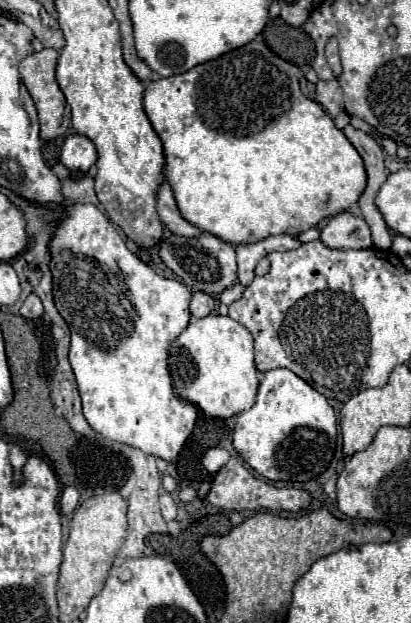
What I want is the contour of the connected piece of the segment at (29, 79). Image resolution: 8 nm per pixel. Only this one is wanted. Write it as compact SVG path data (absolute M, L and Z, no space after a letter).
M42 49L40 53L28 55L20 63L22 81L24 81L30 97L34 99L36 109L38 109L38 117L40 117L40 137L44 141L62 137L68 131L68 127L70 127L70 109L68 109L66 99L64 99L64 93L60 91L60 87L56 83L56 77L54 77L56 61L58 61L58 51L56 49Z

